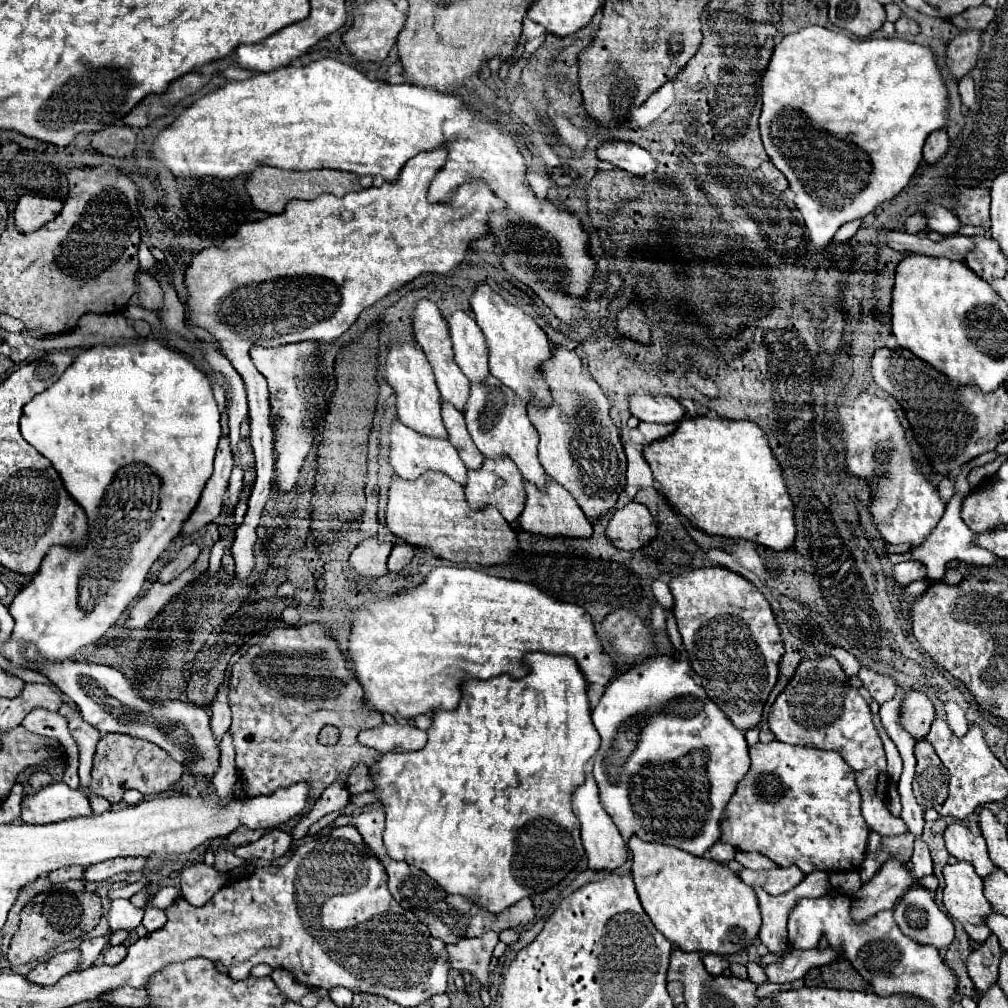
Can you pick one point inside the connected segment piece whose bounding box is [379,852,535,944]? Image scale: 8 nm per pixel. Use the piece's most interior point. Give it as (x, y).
(450, 918)

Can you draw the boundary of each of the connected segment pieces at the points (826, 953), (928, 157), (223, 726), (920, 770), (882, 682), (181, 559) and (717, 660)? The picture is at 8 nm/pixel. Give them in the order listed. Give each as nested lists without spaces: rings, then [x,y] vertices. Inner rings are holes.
[[[813,948],[813,950],[789,950],[789,954],[785,958],[781,958],[775,964],[765,966],[765,974],[767,974],[769,982],[787,984],[787,982],[803,978],[809,972],[809,968],[829,964],[835,958],[837,958],[837,952],[833,952],[831,948],[827,948],[823,952],[817,948]]]
[[[933,132],[927,142],[925,142],[925,148],[923,148],[923,158],[927,164],[935,164],[941,160],[941,156],[947,152],[949,148],[949,138],[947,138],[947,132]]]
[[[227,688],[219,690],[213,704],[211,704],[211,730],[213,730],[213,738],[217,740],[217,744],[221,742],[223,734],[229,730],[231,726],[231,710],[229,710],[229,702],[227,702]]]
[[[919,740],[915,744],[917,772],[913,780],[913,792],[923,808],[935,808],[945,802],[949,788],[949,770],[941,764],[939,756],[933,752],[929,740]]]
[[[861,666],[859,678],[861,678],[863,686],[869,690],[869,694],[873,696],[873,700],[879,704],[885,704],[897,692],[897,684],[889,674],[879,674],[867,666]]]
[[[197,542],[183,546],[183,548],[179,550],[179,554],[159,572],[157,580],[159,580],[159,582],[169,582],[169,580],[177,578],[183,570],[187,570],[187,568],[197,560],[199,552],[201,552],[201,546],[199,546]]]
[[[725,566],[683,568],[681,574],[671,576],[669,588],[687,658],[701,676],[707,696],[739,730],[757,726],[783,656],[779,626],[767,598],[753,582]]]

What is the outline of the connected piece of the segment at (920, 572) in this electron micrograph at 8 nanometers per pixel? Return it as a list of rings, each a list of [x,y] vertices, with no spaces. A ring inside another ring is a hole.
[[[909,560],[909,562],[899,562],[893,566],[893,580],[899,586],[909,586],[911,582],[919,582],[926,578],[926,567],[917,560]]]

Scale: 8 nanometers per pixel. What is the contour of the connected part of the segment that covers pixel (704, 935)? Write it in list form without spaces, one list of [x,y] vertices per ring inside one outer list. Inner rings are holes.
[[[633,836],[627,846],[631,850],[631,860],[633,860],[631,874],[635,880],[639,900],[645,912],[649,914],[651,922],[655,924],[655,928],[669,942],[673,942],[677,948],[685,952],[711,952],[721,956],[743,952],[755,942],[761,928],[761,910],[757,904],[755,890],[751,886],[745,886],[735,872],[713,860],[697,858],[673,846],[643,842],[637,836]]]

